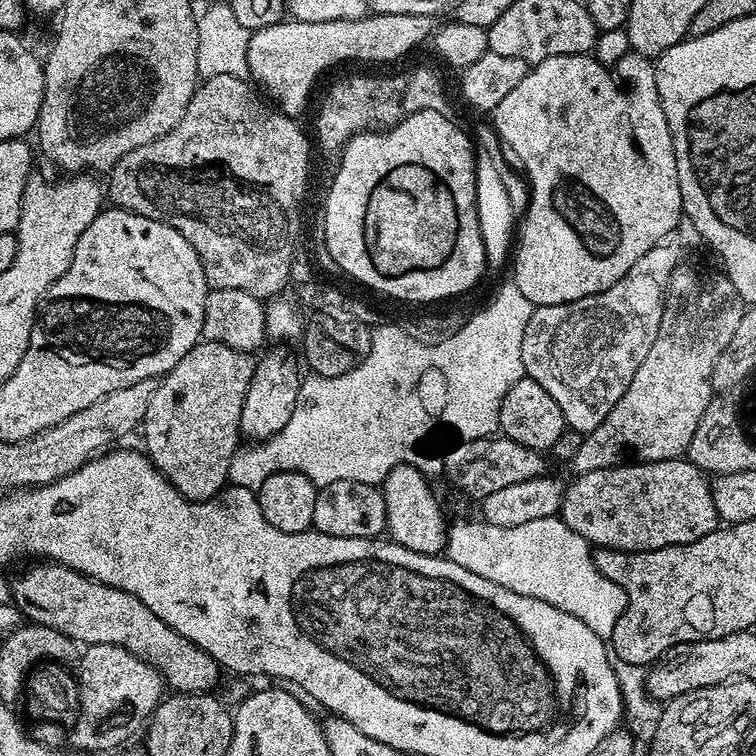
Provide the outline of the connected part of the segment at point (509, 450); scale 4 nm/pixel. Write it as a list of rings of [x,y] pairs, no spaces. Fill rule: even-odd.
[[[493,434],[481,440],[461,440],[442,460],[442,472],[448,475],[448,480],[460,492],[473,496],[480,502],[484,496],[493,494],[494,490],[505,489],[518,482],[536,479],[545,475],[545,457],[535,452],[530,446],[522,446],[509,436]]]

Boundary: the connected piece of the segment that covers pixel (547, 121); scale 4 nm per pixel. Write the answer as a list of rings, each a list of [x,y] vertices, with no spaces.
[[[630,51],[622,57],[617,64],[608,67],[600,64],[592,54],[583,56],[555,56],[546,58],[541,64],[529,67],[526,78],[498,102],[498,106],[490,113],[492,127],[499,136],[500,143],[511,155],[516,155],[515,163],[522,169],[530,190],[529,206],[522,217],[522,223],[518,228],[518,243],[514,248],[514,259],[510,269],[514,275],[514,283],[522,294],[533,306],[541,304],[569,304],[578,298],[586,298],[590,294],[598,294],[614,282],[618,282],[658,242],[658,238],[666,238],[666,234],[677,231],[682,224],[684,216],[684,203],[682,202],[682,190],[678,182],[678,166],[674,158],[674,146],[670,126],[666,122],[666,114],[662,110],[662,102],[658,98],[658,82],[656,81],[656,65],[647,56],[639,56],[637,52]]]

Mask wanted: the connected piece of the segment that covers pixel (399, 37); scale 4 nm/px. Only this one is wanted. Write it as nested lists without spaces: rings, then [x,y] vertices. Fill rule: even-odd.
[[[365,14],[358,20],[334,22],[302,22],[288,18],[252,33],[248,70],[251,79],[276,99],[275,107],[284,115],[296,118],[307,106],[316,79],[327,68],[343,60],[396,60],[414,51],[424,39],[425,43],[433,32],[433,17],[414,14]]]

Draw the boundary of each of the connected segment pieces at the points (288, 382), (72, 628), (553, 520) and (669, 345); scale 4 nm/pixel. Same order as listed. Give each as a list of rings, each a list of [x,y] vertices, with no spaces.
[[[272,346],[256,361],[256,369],[242,404],[240,435],[245,441],[259,442],[268,440],[290,422],[290,414],[294,414],[294,406],[298,402],[300,382],[302,379],[301,361],[291,352],[288,346]]]
[[[33,564],[36,565],[26,569],[12,584],[10,600],[19,608],[21,617],[33,624],[50,626],[84,646],[122,646],[122,650],[130,650],[130,654],[142,658],[142,662],[155,668],[165,685],[176,694],[208,694],[221,683],[220,663],[206,650],[194,646],[190,638],[182,638],[178,630],[166,626],[166,622],[162,622],[162,618],[158,618],[158,614],[154,614],[146,602],[134,598],[134,594],[126,594],[126,590],[100,584],[61,564]]]
[[[559,515],[535,519],[534,522],[523,523],[522,526],[499,527],[485,522],[464,524],[461,528],[453,527],[446,545],[447,559],[458,566],[466,566],[470,574],[478,574],[482,578],[490,578],[490,582],[498,582],[498,586],[506,586],[506,590],[514,590],[514,594],[526,594],[530,598],[538,598],[542,602],[550,602],[550,606],[558,606],[558,610],[566,610],[566,614],[574,614],[594,634],[605,638],[611,637],[618,618],[628,605],[622,586],[610,582],[596,569],[594,552],[579,539],[570,526],[561,520]]]
[[[681,263],[668,283],[662,326],[658,326],[658,338],[654,338],[650,354],[646,354],[634,382],[618,398],[614,410],[606,414],[602,426],[585,435],[571,467],[580,464],[582,473],[629,462],[683,457],[713,398],[712,375],[718,358],[730,346],[745,311],[743,298],[723,271],[707,272]]]

